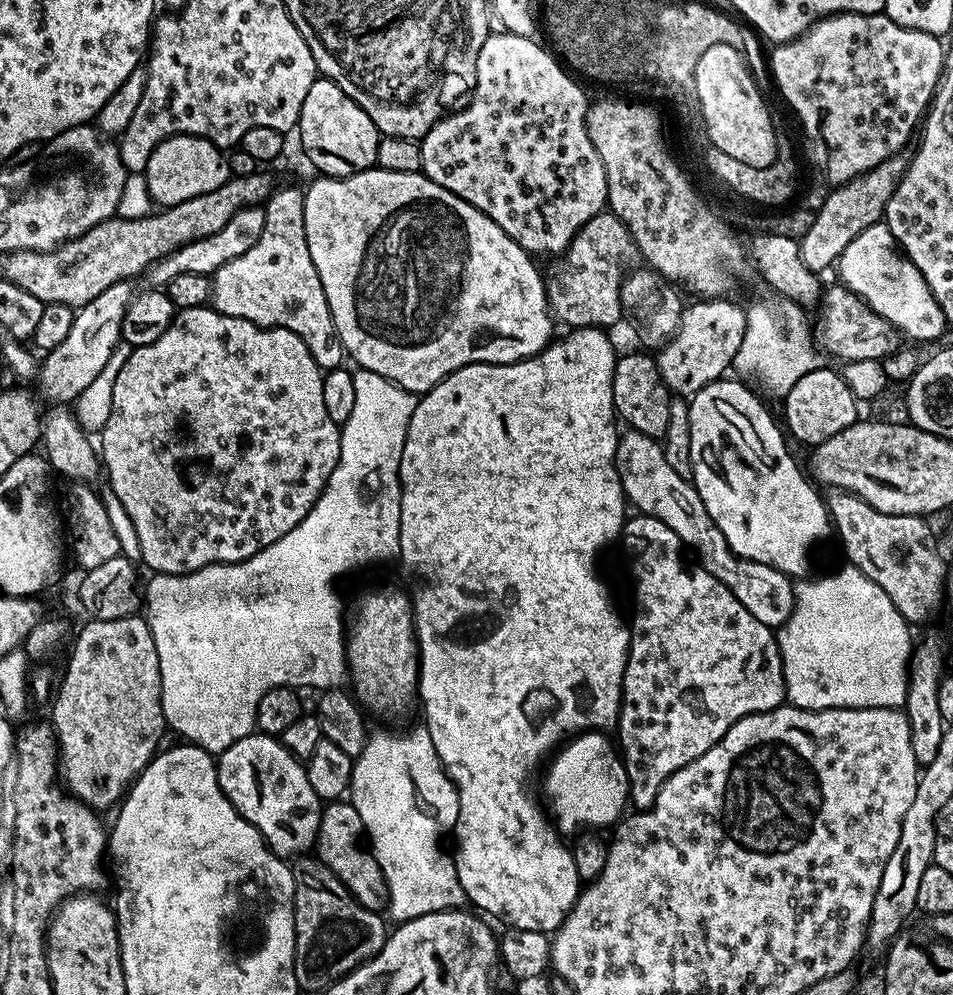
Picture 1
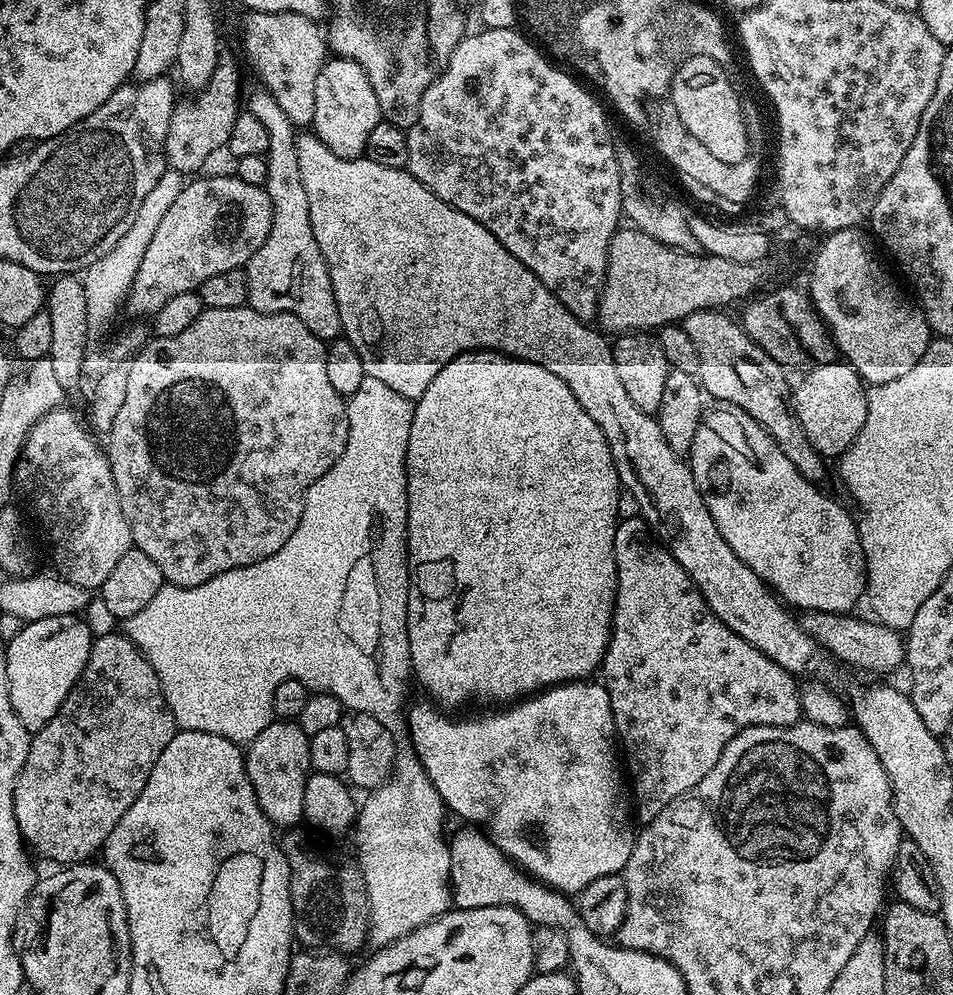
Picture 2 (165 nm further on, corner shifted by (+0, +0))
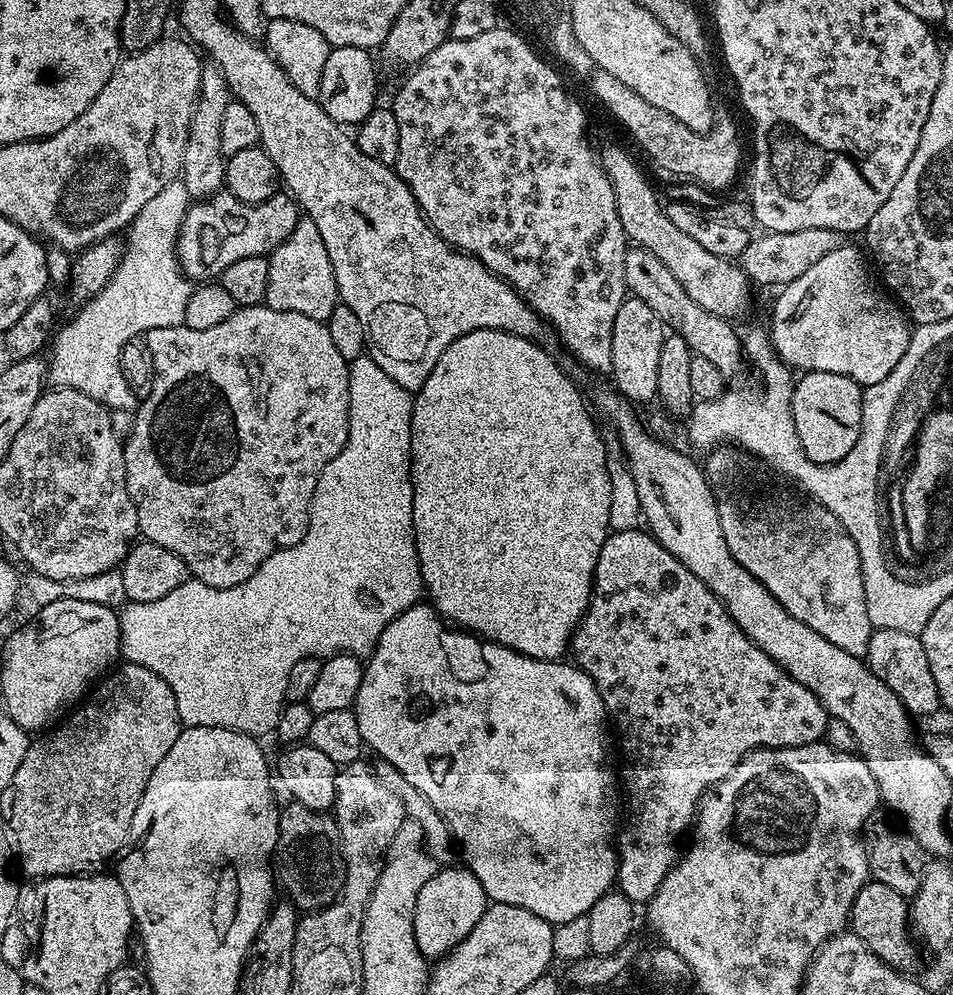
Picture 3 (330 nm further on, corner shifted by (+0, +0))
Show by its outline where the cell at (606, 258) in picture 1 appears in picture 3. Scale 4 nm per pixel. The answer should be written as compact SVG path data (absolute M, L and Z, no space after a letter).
M815 228L814 230L794 230L793 232L769 232L765 231L764 236L753 235L749 239L746 250L738 257L740 269L747 274L749 281L753 285L756 284L776 284L775 286L783 286L794 282L794 278L798 278L802 274L806 274L806 270L810 270L810 266L815 266L821 258L826 258L826 254L830 254L832 250L838 250L845 247L846 236L843 232L835 232L834 230L826 230L825 228Z

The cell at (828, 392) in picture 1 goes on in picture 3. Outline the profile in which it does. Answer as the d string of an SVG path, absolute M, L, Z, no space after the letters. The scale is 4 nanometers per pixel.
M806 372L795 381L792 389L794 430L798 430L802 450L810 462L837 464L854 450L862 426L863 397L861 385L842 374Z

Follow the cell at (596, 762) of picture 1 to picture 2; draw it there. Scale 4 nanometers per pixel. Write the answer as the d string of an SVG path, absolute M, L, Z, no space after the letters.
M585 678L572 680L569 684L553 684L551 688L545 688L527 698L497 707L500 708L497 712L484 712L481 716L470 717L469 720L451 720L447 711L441 710L432 702L416 705L413 703L406 712L406 728L409 733L412 731L411 747L415 748L417 756L424 763L428 777L440 797L444 799L445 809L451 815L453 812L454 815L461 816L464 822L491 836L493 842L532 879L565 894L579 894L583 888L590 886L590 882L598 878L623 873L626 862L630 862L630 850L634 850L638 835L637 829L632 829L634 812L630 807L630 788L626 783L626 772L618 755L618 737L614 714L610 710L610 694L605 690L603 683L591 684L592 682L591 679Z

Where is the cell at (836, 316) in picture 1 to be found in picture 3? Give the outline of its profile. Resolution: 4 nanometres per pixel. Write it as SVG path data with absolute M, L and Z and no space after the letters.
M608 144L604 149L602 147L599 149L598 159L604 167L604 173L614 186L614 202L618 206L618 218L622 221L622 230L627 234L629 241L637 248L650 250L650 254L654 254L654 258L658 258L662 266L667 266L670 274L678 278L682 290L686 290L686 294L690 294L690 298L694 298L694 302L698 302L702 310L710 310L710 314L725 318L738 315L748 304L748 288L750 289L749 278L740 269L739 263L722 258L718 254L710 254L710 250L705 250L700 243L694 242L694 238L690 238L690 234L678 230L678 226L670 222L667 207L663 203L660 205L647 174L636 165L635 158L626 149L619 148L616 144Z

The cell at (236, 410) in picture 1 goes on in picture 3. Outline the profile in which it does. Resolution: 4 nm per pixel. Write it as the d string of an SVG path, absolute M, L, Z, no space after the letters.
M265 303L255 304L249 308L237 307L236 312L230 314L230 318L226 318L226 322L221 322L219 326L213 326L207 328L207 330L190 330L183 326L177 326L175 328L152 328L146 333L147 340L148 356L152 359L152 372L156 377L153 378L152 385L148 388L148 397L145 400L143 397L135 409L132 433L128 435L127 440L123 441L124 461L126 462L126 486L130 490L130 498L134 502L134 510L138 514L139 535L143 539L154 542L158 546L166 546L166 550L170 550L170 554L178 554L178 558L182 558L182 562L188 567L189 573L195 579L206 582L206 586L210 586L211 588L238 586L242 582L246 582L246 578L250 578L250 574L254 574L254 570L258 570L258 566L262 566L262 562L266 562L266 558L270 558L270 554L274 554L279 548L294 546L306 534L306 530L308 529L308 515L310 514L312 499L314 498L314 486L318 482L318 478L322 474L325 466L334 458L338 458L338 454L346 446L346 438L348 437L348 399L350 398L350 382L348 381L349 361L344 360L342 354L338 354L333 340L330 339L330 330L325 321L306 318L306 314L294 314L286 310L274 310Z

